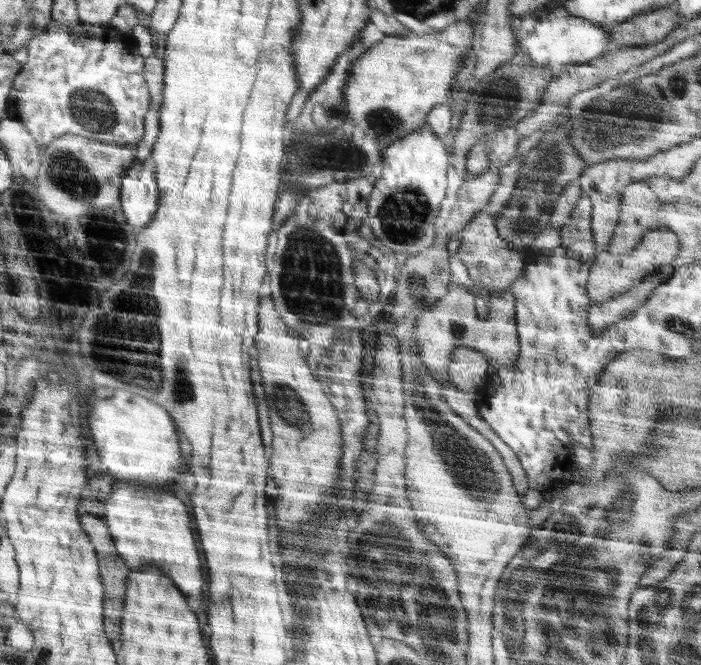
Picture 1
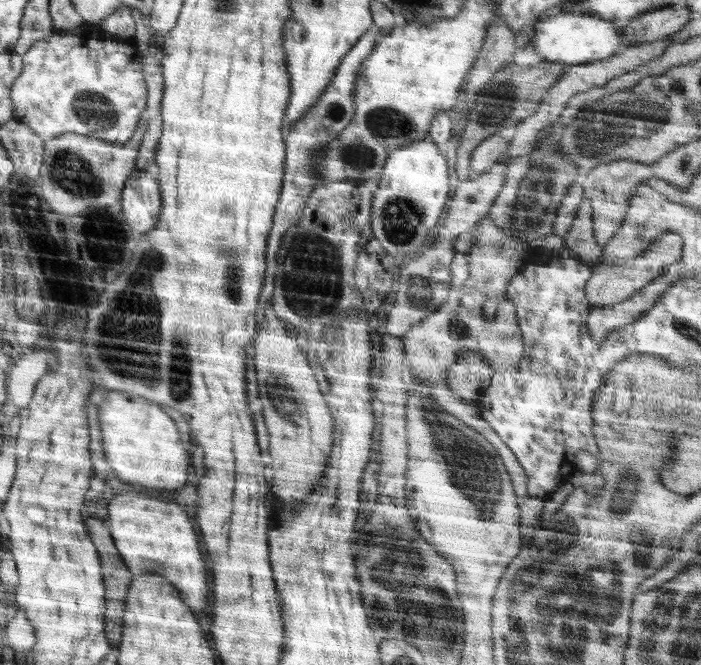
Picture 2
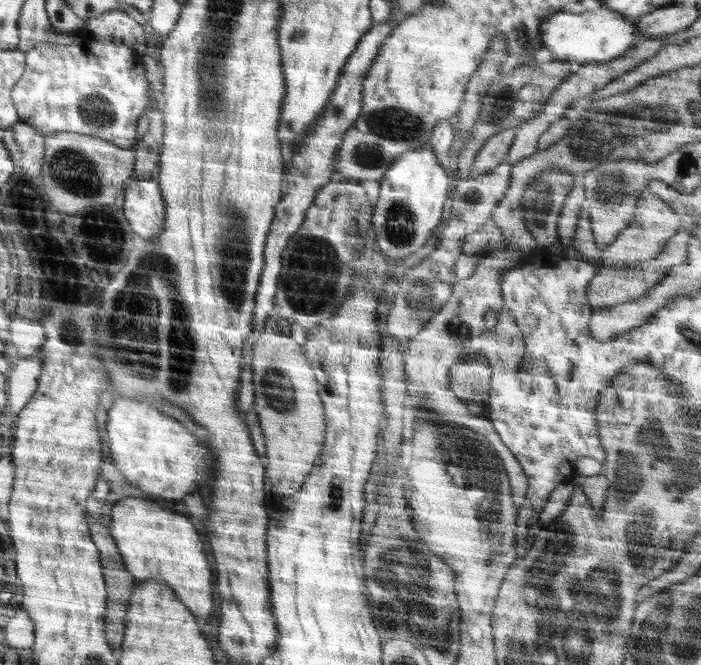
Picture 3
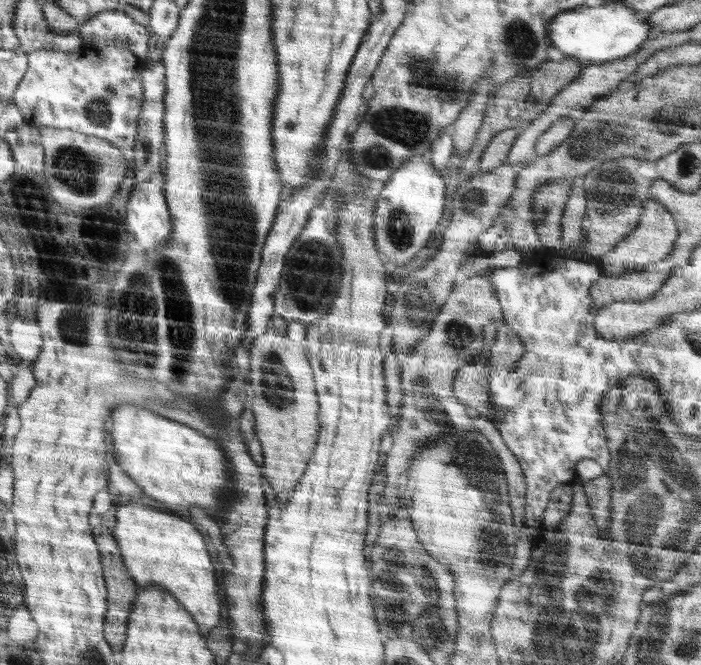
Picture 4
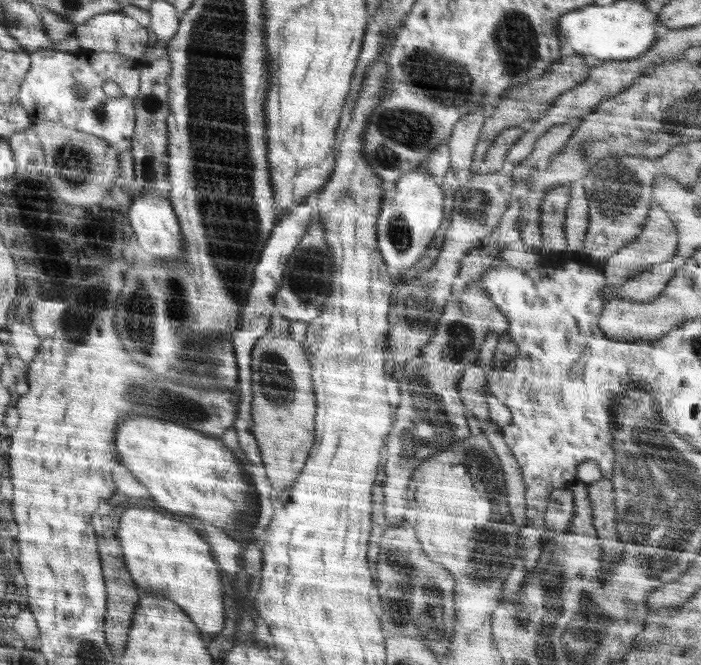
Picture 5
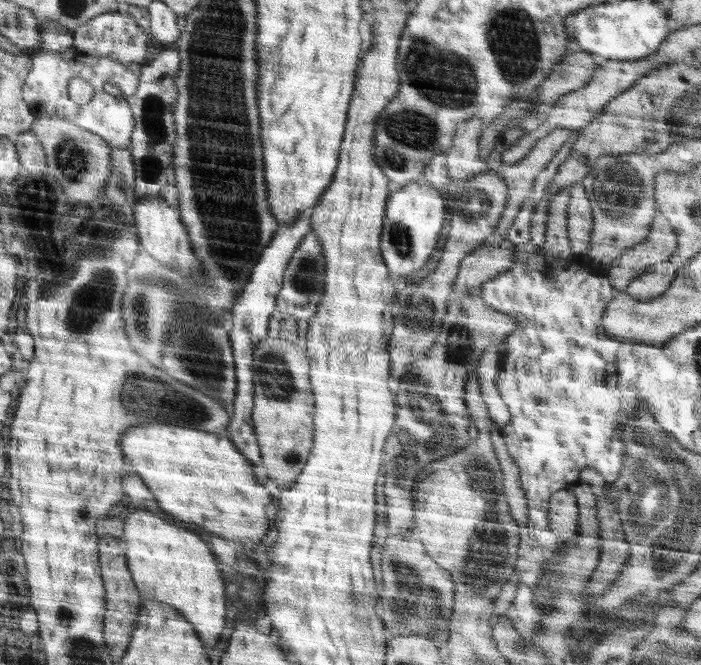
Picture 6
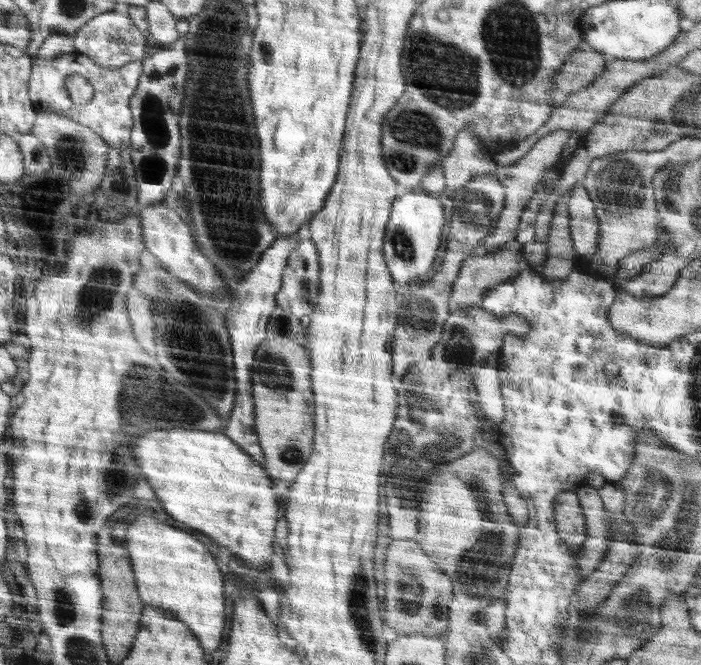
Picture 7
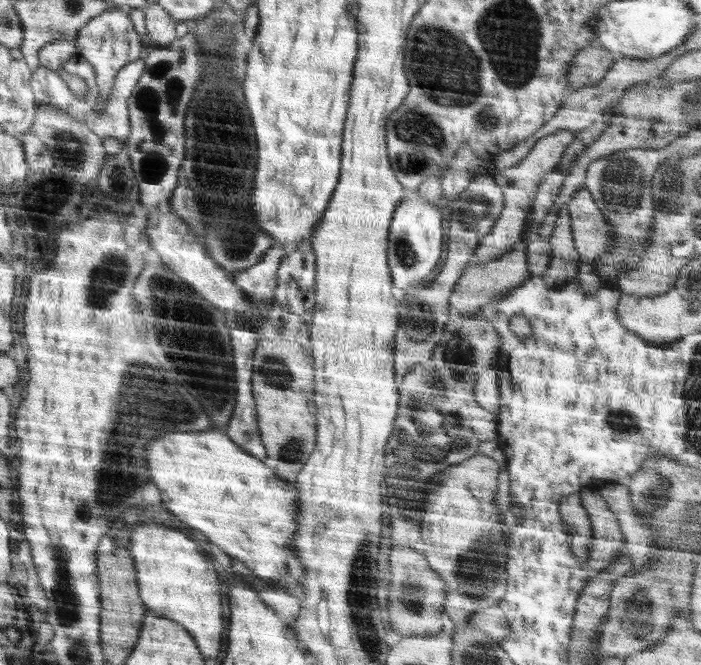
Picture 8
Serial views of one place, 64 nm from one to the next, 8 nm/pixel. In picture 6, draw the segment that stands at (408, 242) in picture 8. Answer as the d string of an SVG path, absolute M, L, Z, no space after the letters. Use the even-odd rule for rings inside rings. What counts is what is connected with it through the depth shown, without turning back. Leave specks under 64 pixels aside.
M422 178L407 182L407 185L392 193L392 198L387 200L386 217L384 217L383 224L380 247L388 270L392 270L392 274L400 278L420 272L420 268L426 264L432 250L436 248L440 228L444 224L442 196L438 194L438 189L423 182Z

